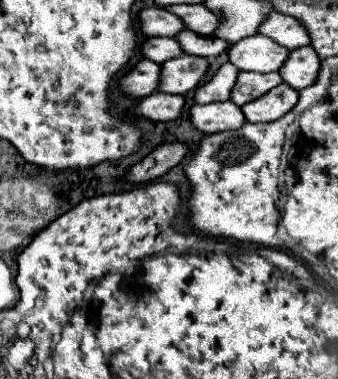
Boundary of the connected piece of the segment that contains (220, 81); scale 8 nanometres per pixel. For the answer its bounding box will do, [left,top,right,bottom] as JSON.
[195,62,239,104]

